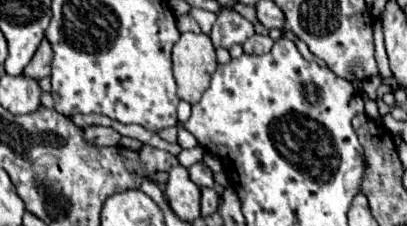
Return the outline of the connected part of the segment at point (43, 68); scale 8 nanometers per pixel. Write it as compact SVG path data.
M44 39L40 43L36 55L32 57L32 61L26 65L26 69L24 69L22 75L40 81L42 77L50 75L50 65L52 65L52 49L50 49L50 43Z

